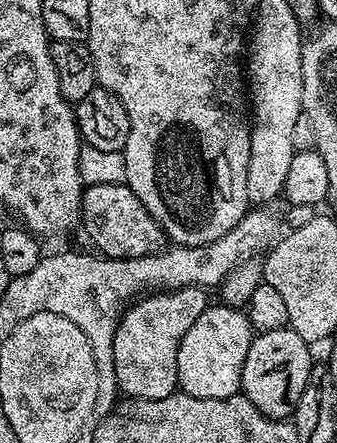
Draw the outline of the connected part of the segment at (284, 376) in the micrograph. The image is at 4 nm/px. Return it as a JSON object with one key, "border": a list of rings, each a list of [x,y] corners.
{"border":[[[290,327],[253,335],[242,366],[240,392],[271,420],[289,419],[295,413],[298,398],[302,398],[302,390],[306,390],[314,363],[312,352],[310,345]]]}

